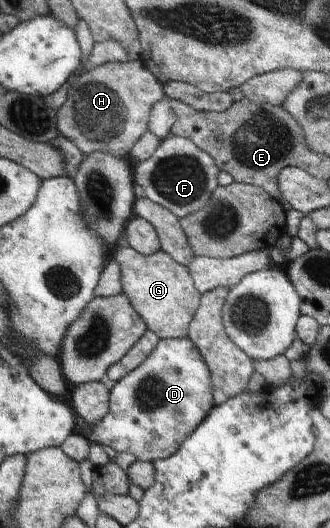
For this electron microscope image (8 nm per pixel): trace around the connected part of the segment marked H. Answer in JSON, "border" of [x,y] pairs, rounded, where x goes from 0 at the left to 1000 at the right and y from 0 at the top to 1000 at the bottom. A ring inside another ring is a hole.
{"border":[[[430,114],[321,117],[218,148],[200,191],[170,210],[176,248],[206,261],[255,297],[288,286],[388,299],[412,267],[448,248],[461,201],[500,186],[494,161]]]}

